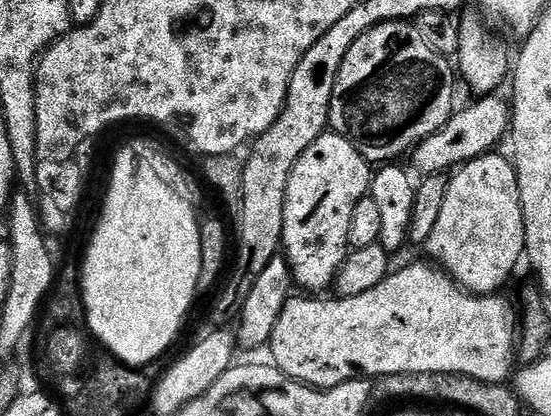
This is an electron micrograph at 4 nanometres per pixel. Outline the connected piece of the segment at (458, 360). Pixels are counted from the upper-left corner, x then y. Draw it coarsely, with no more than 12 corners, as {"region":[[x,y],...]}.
{"region":[[424,262],[288,298],[274,365],[506,383],[516,307]]}

